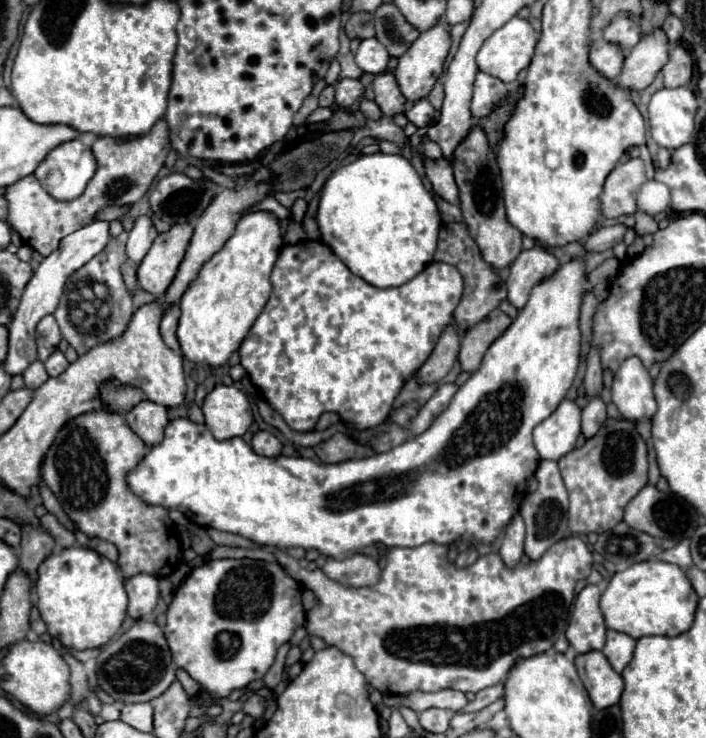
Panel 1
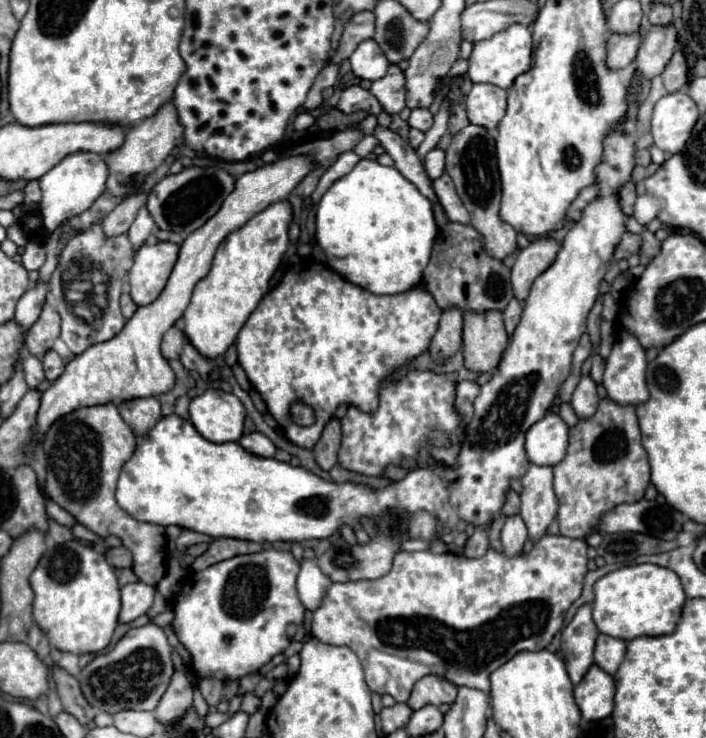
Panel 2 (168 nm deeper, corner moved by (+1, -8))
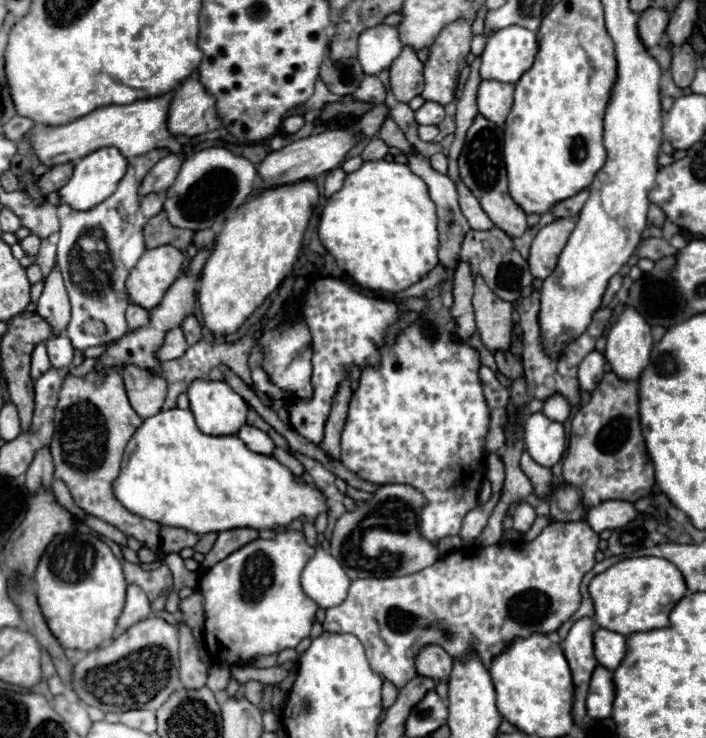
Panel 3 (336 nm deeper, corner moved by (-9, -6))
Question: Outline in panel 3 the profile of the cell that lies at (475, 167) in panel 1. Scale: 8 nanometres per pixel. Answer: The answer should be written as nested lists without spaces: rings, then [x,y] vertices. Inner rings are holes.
[[[478,114],[466,134],[466,144],[460,152],[458,166],[460,166],[462,182],[478,198],[482,210],[488,214],[494,226],[504,230],[510,238],[520,238],[526,232],[526,214],[522,208],[518,208],[512,202],[508,192],[508,178],[506,178],[506,166],[504,166],[504,130]]]

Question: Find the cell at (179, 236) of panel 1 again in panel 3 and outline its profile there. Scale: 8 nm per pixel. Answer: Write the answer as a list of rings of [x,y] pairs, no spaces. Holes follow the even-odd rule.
[[[174,246],[146,250],[126,282],[130,300],[146,310],[152,310],[162,300],[170,284],[178,278],[182,264],[184,254]]]

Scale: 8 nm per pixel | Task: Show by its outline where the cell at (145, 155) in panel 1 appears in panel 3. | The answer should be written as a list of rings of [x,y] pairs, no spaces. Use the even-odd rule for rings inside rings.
[[[188,78],[174,92],[168,106],[168,130],[172,136],[202,136],[220,128],[214,98],[194,78]]]

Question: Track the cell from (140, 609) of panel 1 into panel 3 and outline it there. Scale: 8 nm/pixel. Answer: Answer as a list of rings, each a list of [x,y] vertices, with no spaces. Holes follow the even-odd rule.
[[[130,584],[128,592],[126,592],[126,606],[118,620],[118,626],[128,630],[130,626],[134,626],[136,622],[140,622],[148,616],[150,616],[150,600],[148,600],[146,592],[140,586]]]

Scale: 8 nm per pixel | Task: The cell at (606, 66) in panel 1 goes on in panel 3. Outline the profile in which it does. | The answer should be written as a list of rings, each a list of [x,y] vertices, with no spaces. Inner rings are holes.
[[[648,8],[644,10],[644,14],[640,14],[638,18],[638,36],[642,40],[642,44],[650,50],[652,46],[660,44],[662,34],[666,30],[668,24],[668,12],[660,10],[660,8]]]

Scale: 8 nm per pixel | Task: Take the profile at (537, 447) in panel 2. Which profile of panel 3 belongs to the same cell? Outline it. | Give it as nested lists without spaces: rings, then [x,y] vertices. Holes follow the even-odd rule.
[[[536,412],[524,424],[524,442],[538,464],[552,468],[566,450],[564,426],[546,418],[542,412]]]

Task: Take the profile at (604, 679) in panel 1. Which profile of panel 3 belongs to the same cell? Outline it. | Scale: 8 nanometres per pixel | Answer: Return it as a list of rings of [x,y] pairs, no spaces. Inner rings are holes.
[[[596,666],[592,680],[590,680],[590,692],[586,698],[586,710],[590,718],[610,718],[612,714],[612,694],[616,694],[616,688],[612,686],[612,670],[604,666]]]

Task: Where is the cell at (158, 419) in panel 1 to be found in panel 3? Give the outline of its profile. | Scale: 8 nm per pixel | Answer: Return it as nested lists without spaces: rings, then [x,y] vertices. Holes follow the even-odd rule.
[[[126,366],[122,370],[122,378],[130,406],[142,420],[162,410],[166,400],[166,380],[162,376],[140,370],[136,366]]]

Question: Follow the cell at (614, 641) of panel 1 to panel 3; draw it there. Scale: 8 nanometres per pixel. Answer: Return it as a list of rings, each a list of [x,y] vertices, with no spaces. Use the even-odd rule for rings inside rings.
[[[598,628],[594,632],[594,656],[598,664],[606,666],[608,670],[616,670],[616,666],[620,666],[620,658],[624,658],[624,642],[626,636]]]

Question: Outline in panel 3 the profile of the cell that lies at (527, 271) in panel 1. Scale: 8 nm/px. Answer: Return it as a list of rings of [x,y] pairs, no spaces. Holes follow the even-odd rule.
[[[560,218],[560,220],[554,220],[552,224],[544,226],[536,234],[536,238],[530,246],[530,256],[528,256],[530,274],[534,278],[546,280],[550,276],[550,272],[556,268],[558,256],[560,256],[562,248],[566,246],[572,230],[574,230],[574,220]]]

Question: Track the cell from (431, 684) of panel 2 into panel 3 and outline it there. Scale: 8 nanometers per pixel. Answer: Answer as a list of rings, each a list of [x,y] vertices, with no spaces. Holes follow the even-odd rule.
[[[426,646],[416,658],[416,670],[424,678],[438,682],[448,682],[454,660],[440,646]]]

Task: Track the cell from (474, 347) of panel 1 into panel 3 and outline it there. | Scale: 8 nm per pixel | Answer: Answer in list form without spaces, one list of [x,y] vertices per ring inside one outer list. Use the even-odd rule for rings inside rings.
[[[476,278],[474,288],[474,312],[476,312],[476,326],[482,344],[488,352],[508,350],[510,348],[510,334],[512,334],[512,304],[500,300],[484,280]]]

